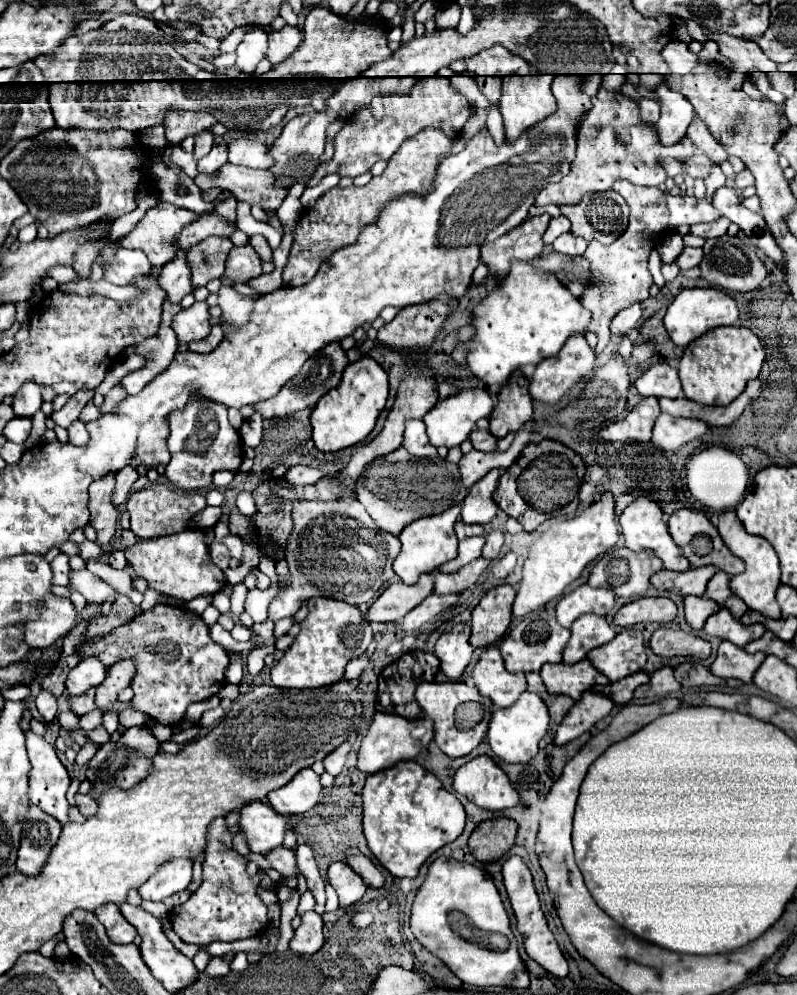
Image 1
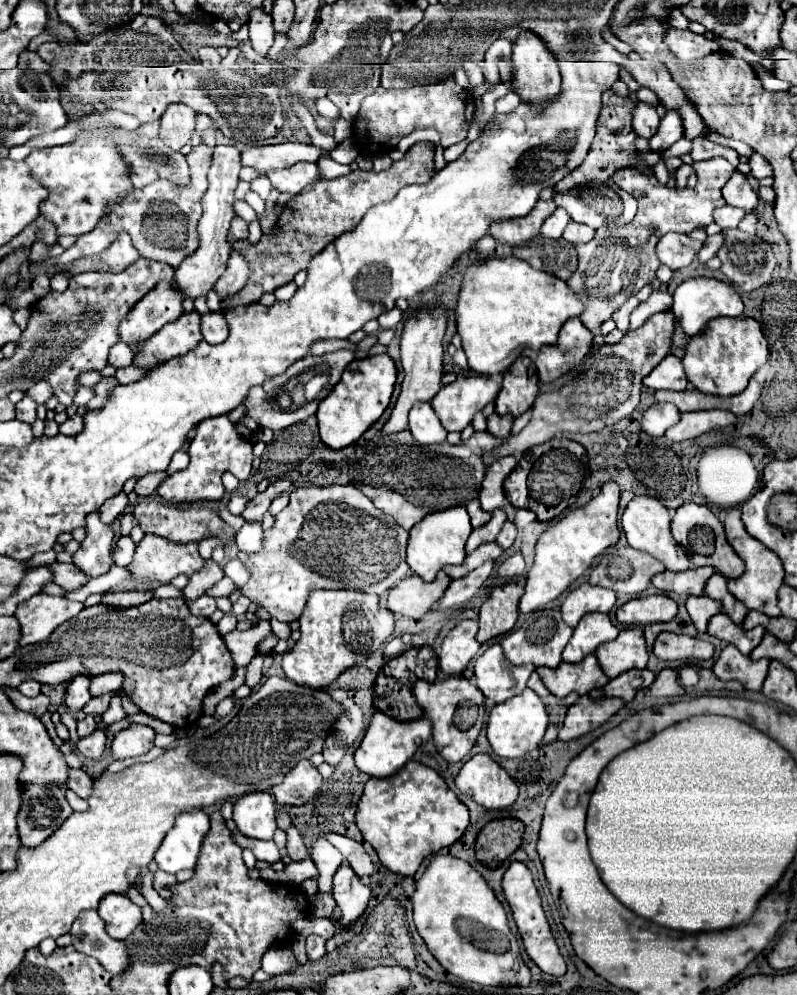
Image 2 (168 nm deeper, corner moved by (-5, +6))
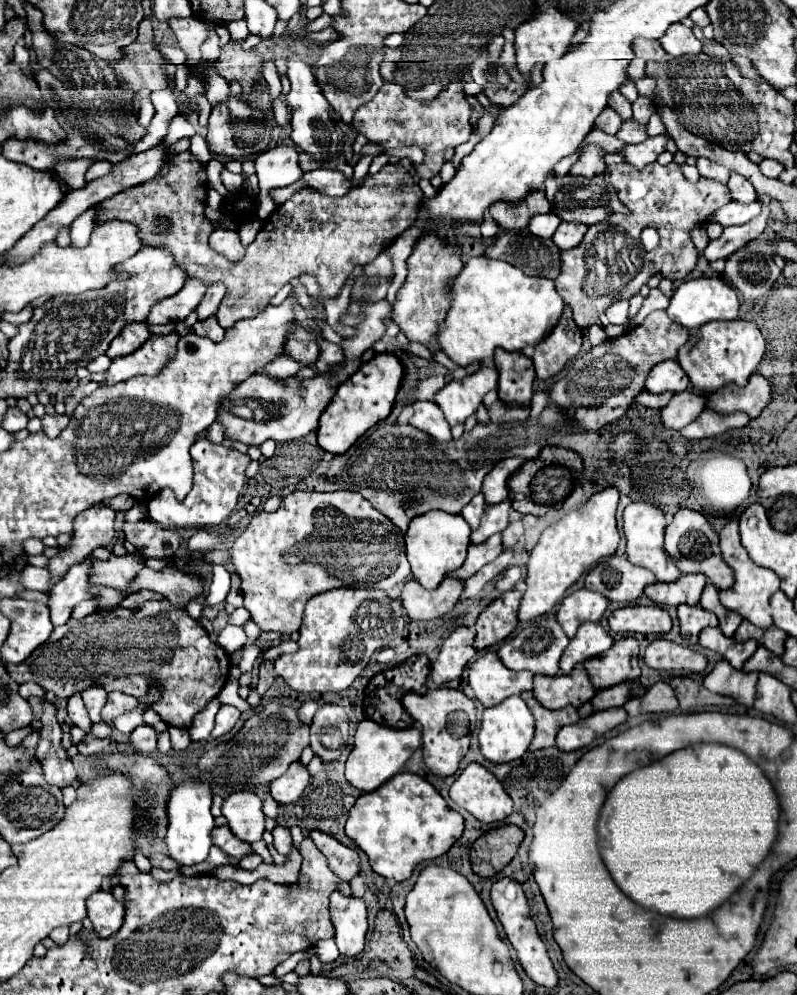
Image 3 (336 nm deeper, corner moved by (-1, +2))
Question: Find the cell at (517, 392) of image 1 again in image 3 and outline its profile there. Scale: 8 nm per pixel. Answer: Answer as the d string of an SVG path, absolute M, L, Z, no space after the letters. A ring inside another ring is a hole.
M498 348L494 352L494 362L500 376L498 398L508 406L528 406L534 382L532 360L526 358L522 352L506 352Z

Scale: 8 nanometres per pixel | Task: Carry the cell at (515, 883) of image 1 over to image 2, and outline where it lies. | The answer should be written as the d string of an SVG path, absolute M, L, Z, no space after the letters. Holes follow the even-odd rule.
M512 862L502 878L502 890L504 890L504 896L506 896L506 902L512 910L512 916L514 916L514 922L518 926L518 932L522 936L522 942L524 942L524 948L526 948L526 954L530 956L530 960L546 974L552 974L552 976L564 976L566 974L566 962L564 958L560 956L560 950L556 946L556 940L550 932L550 926L548 926L548 920L546 920L546 914L542 910L542 902L540 902L540 896L536 892L536 886L534 886L534 880L532 880L532 874L530 870L522 864L522 862Z

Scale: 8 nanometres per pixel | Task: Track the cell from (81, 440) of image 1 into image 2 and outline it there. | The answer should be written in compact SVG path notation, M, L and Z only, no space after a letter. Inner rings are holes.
M78 414L70 416L64 424L60 424L60 432L66 434L66 436L74 436L74 434L78 434L80 430L82 430L82 416L78 416Z

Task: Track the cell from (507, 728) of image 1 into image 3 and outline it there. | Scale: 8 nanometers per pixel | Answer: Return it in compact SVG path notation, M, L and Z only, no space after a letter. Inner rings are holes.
M522 696L506 698L504 702L484 710L482 726L480 726L480 732L478 732L480 752L490 762L512 762L512 760L520 758L528 750L528 746L530 746L530 742L534 738L534 730L536 728L534 728L532 712L528 710Z

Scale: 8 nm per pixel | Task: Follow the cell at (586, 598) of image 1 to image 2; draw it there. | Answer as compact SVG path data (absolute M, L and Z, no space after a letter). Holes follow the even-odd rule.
M580 584L578 588L574 588L564 604L562 604L562 618L568 626L576 628L580 618L584 614L590 612L608 612L616 602L616 592L608 590L608 588L600 588L600 586L592 586L592 584Z

